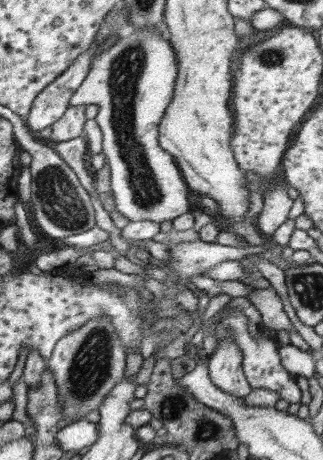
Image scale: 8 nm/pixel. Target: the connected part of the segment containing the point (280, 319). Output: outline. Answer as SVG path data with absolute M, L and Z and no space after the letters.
M254 289L248 298L259 310L264 326L271 330L296 331L295 327L289 321L287 313L283 311L281 298L273 289Z

